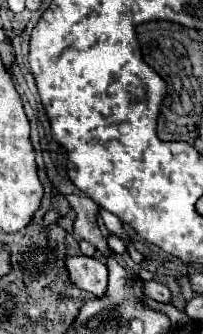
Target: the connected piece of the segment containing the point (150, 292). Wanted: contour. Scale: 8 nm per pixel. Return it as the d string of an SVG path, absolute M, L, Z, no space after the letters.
M143 282L143 292L147 298L153 298L157 302L169 302L171 300L169 288L159 284L159 282Z

